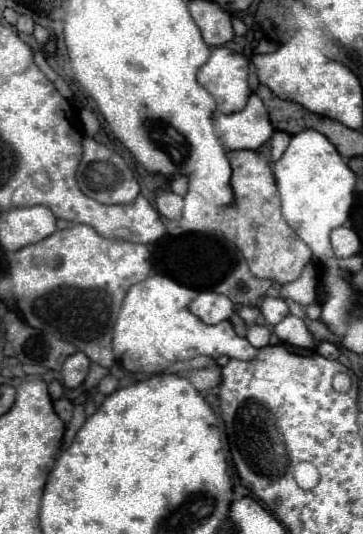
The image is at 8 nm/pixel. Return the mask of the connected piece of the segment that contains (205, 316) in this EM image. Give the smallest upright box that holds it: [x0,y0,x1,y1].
[188,291,234,325]

